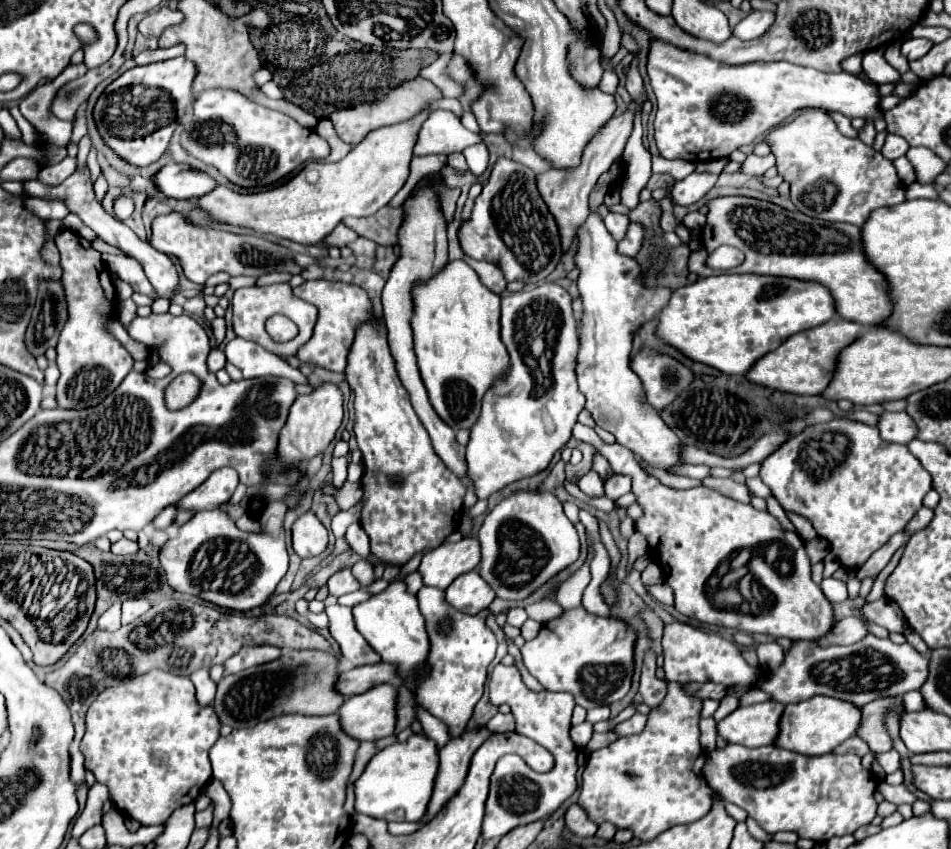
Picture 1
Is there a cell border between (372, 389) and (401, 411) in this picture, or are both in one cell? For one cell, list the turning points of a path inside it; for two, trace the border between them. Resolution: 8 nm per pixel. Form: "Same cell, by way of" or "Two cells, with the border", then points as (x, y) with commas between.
Same cell, by way of (384, 400)

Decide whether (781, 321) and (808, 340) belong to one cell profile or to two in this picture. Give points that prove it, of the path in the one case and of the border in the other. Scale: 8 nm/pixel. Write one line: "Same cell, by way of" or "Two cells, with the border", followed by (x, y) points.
Two cells, with the border (746, 376), (751, 367), (761, 357), (768, 355), (771, 351), (775, 351), (789, 337), (809, 329), (814, 329), (815, 327), (820, 327), (837, 314)

